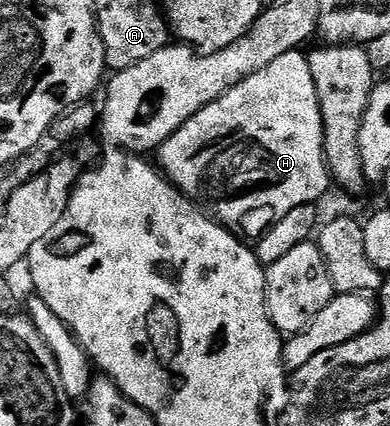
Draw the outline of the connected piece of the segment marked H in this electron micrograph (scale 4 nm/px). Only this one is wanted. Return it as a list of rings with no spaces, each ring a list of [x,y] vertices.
[[[300,49],[286,51],[284,55],[278,55],[278,59],[249,73],[236,85],[231,85],[218,99],[214,99],[209,105],[202,107],[194,116],[186,119],[186,123],[182,123],[182,127],[178,127],[178,131],[171,133],[160,144],[158,156],[160,156],[159,168],[172,184],[180,188],[186,196],[191,197],[197,205],[207,210],[221,225],[227,225],[232,233],[244,239],[249,239],[248,237],[252,237],[251,239],[260,238],[271,225],[278,223],[278,219],[282,219],[282,215],[286,215],[286,211],[290,211],[294,207],[319,202],[319,197],[327,191],[328,185],[330,186],[330,174],[328,164],[324,161],[324,124],[318,103],[318,91],[314,87],[314,75],[310,75],[308,53]]]

